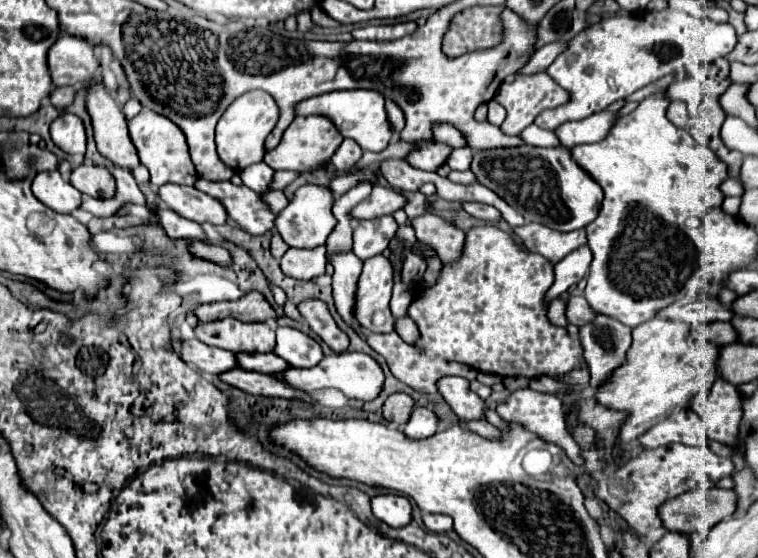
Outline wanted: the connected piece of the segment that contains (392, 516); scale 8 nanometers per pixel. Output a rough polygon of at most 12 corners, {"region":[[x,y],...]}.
{"region":[[405,496],[371,498],[373,514],[391,528],[411,522]]}

